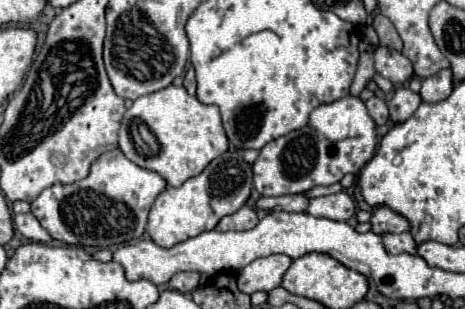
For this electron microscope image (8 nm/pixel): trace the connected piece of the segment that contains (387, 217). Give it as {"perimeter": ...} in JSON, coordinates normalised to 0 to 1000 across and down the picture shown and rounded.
{"perimeter":[[[815,673],[798,693],[798,744],[815,764],[837,751],[875,751],[880,718],[837,673]]]}

